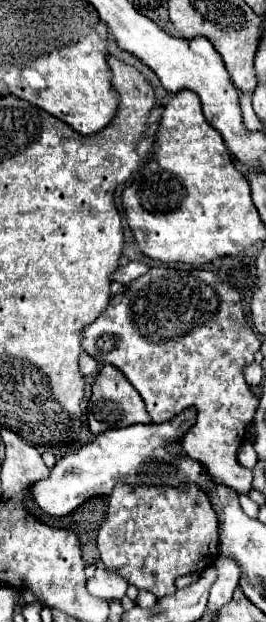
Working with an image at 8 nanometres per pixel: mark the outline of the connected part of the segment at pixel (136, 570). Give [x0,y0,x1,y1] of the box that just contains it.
[97,484,217,598]

